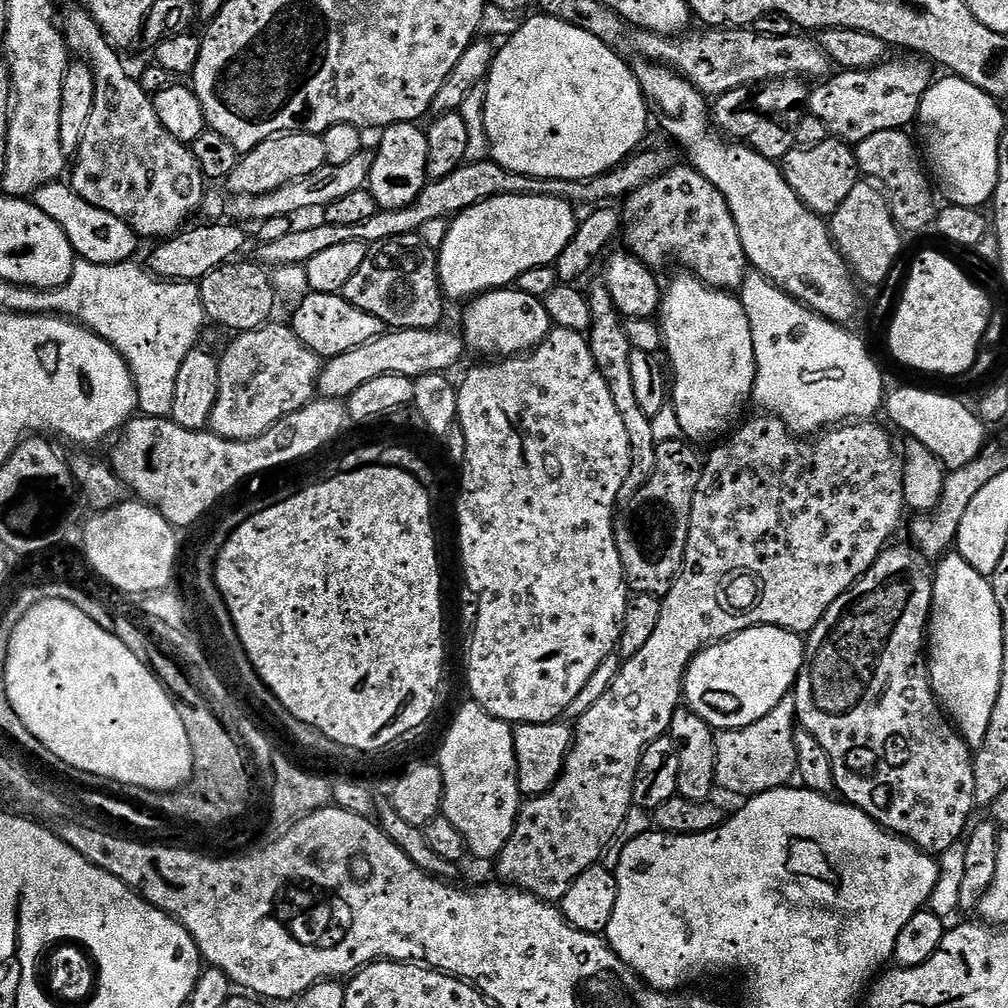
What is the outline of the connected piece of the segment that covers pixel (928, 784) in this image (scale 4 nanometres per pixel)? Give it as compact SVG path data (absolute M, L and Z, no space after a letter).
M885 547L874 562L874 566L870 566L870 570L866 570L866 574L861 576L851 588L848 588L846 594L842 594L842 598L838 598L838 602L834 602L834 606L830 606L830 610L826 610L826 614L822 614L818 626L814 626L814 630L807 633L804 665L800 671L800 677L796 679L794 689L797 700L796 719L799 727L805 732L814 734L814 738L818 738L818 743L822 745L822 750L826 750L826 754L830 754L830 766L834 766L836 792L847 803L863 810L880 827L887 828L889 832L897 836L907 838L914 847L929 854L939 854L957 844L965 835L966 829L969 827L968 819L972 816L972 808L977 807L974 798L974 766L972 765L974 752L950 723L944 709L940 707L935 694L932 693L932 683L928 677L928 661L925 652L928 618L932 615L930 568L924 565L927 563L921 559L915 547L892 547Z

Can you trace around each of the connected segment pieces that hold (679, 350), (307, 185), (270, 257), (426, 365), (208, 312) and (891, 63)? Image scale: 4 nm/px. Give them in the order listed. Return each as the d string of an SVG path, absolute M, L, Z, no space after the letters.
M684 275L666 284L658 313L662 348L668 351L670 403L680 431L689 441L715 441L745 415L744 403L754 396L756 355L752 327L743 302L731 291L709 288L697 276Z
M361 154L353 158L351 162L345 162L343 166L325 166L314 174L298 178L278 190L268 192L264 196L245 196L233 199L233 204L228 208L227 219L232 222L245 222L244 220L256 220L263 222L279 216L295 217L295 212L304 212L307 208L323 210L330 202L338 202L345 194L354 194L354 190L365 187L368 183L372 156Z
M648 148L637 151L628 157L617 168L611 168L594 178L582 178L581 180L539 180L533 176L514 174L502 166L495 164L491 158L472 163L465 162L454 174L446 174L446 178L429 180L424 185L422 194L410 206L404 206L402 210L377 210L374 218L366 218L366 222L358 222L358 226L334 226L317 222L313 228L293 227L292 232L283 235L275 242L266 242L257 247L255 259L261 265L275 270L282 267L294 267L305 265L310 258L330 246L338 246L338 242L350 242L360 240L369 246L380 244L383 240L398 238L399 236L417 235L427 224L435 220L447 221L465 212L470 206L474 206L483 200L489 200L495 196L506 194L530 194L531 196L549 196L555 200L565 200L567 204L581 206L580 204L592 204L600 206L605 202L623 201L629 194L636 192L642 186L654 182L658 177L664 176L674 166L672 152L668 148Z
M397 328L395 330L385 331L384 335L379 336L377 340L366 342L346 354L338 354L331 357L320 369L320 383L318 392L321 397L329 400L347 401L349 396L358 390L366 382L371 382L374 378L383 376L435 376L437 374L447 373L447 368L452 368L466 353L466 345L463 335L452 332L444 332L440 328Z
M229 262L218 266L198 281L205 317L211 323L213 320L214 323L229 328L232 334L258 330L262 325L269 323L273 319L272 311L278 302L269 269L256 262L240 263Z
M915 54L905 57L905 60L885 59L883 64L864 72L840 70L837 76L829 75L809 91L807 111L818 118L818 122L824 122L835 139L853 146L870 138L870 134L882 134L882 130L907 129L907 124L920 115L920 103L929 84L933 83L934 68Z

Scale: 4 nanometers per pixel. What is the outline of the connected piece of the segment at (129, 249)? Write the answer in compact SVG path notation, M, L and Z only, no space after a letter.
M67 183L42 186L32 193L30 199L38 206L38 210L42 210L42 214L46 214L46 218L54 218L54 222L62 226L62 234L70 238L70 246L79 259L99 264L127 264L135 257L132 256L138 243L135 230L126 226L122 218L114 218L114 214L106 214L106 210L98 210L98 206L90 206L90 202L72 191Z

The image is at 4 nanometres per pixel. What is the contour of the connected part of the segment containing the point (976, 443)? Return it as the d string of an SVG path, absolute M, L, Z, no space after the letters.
M896 388L887 393L886 412L887 408L889 418L905 432L903 435L922 442L922 446L933 452L948 470L974 462L990 439L984 421L956 396L943 396L924 388Z

